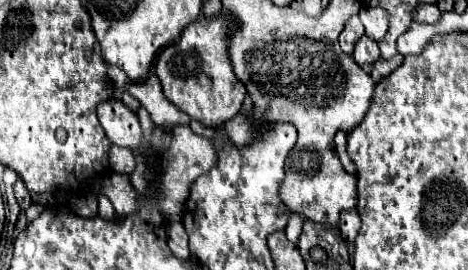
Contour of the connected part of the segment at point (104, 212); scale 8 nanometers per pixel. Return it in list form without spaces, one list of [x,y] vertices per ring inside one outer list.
[[[98,194],[98,214],[100,214],[102,218],[106,218],[106,220],[110,220],[110,218],[116,216],[114,206],[108,202],[108,198],[106,198],[104,194]]]

